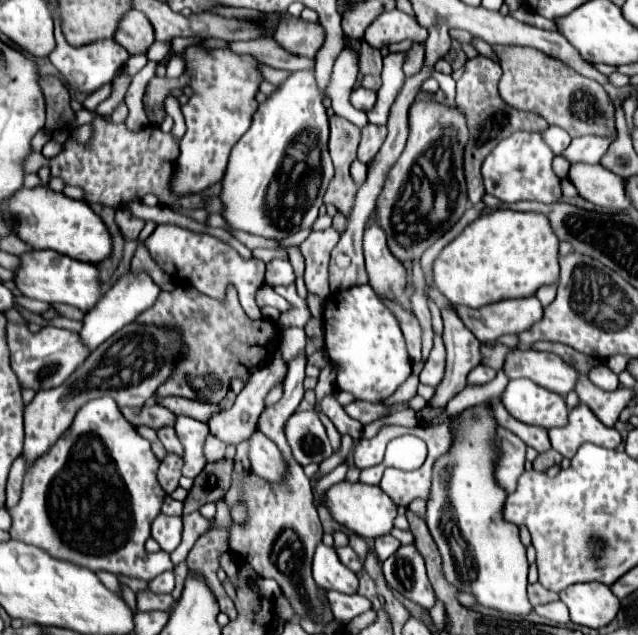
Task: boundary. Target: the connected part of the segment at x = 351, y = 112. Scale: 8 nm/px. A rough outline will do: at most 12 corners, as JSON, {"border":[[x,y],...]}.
{"border":[[345,48],[335,60],[325,96],[335,114],[363,128],[365,112],[351,106],[357,56]]}

